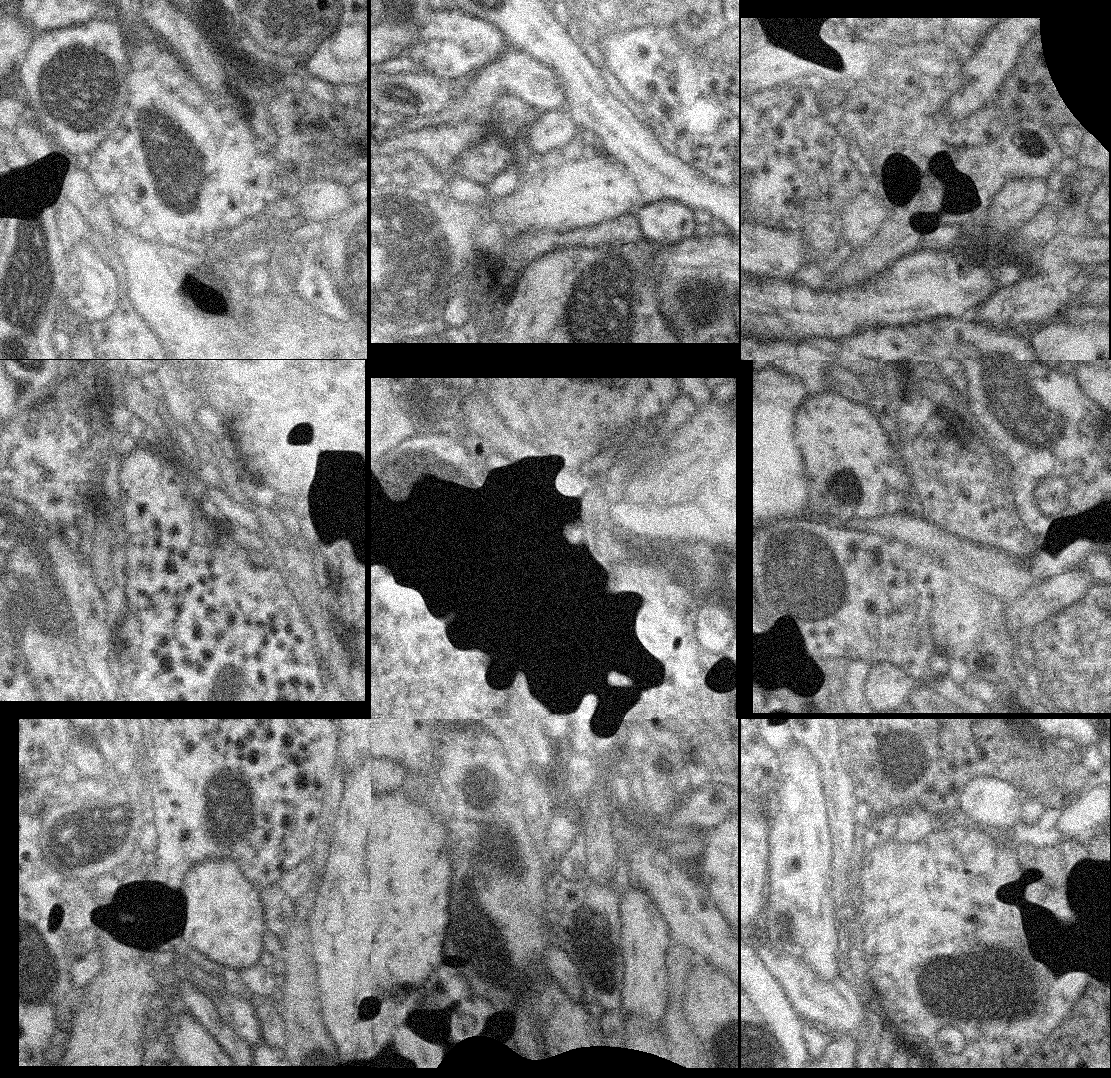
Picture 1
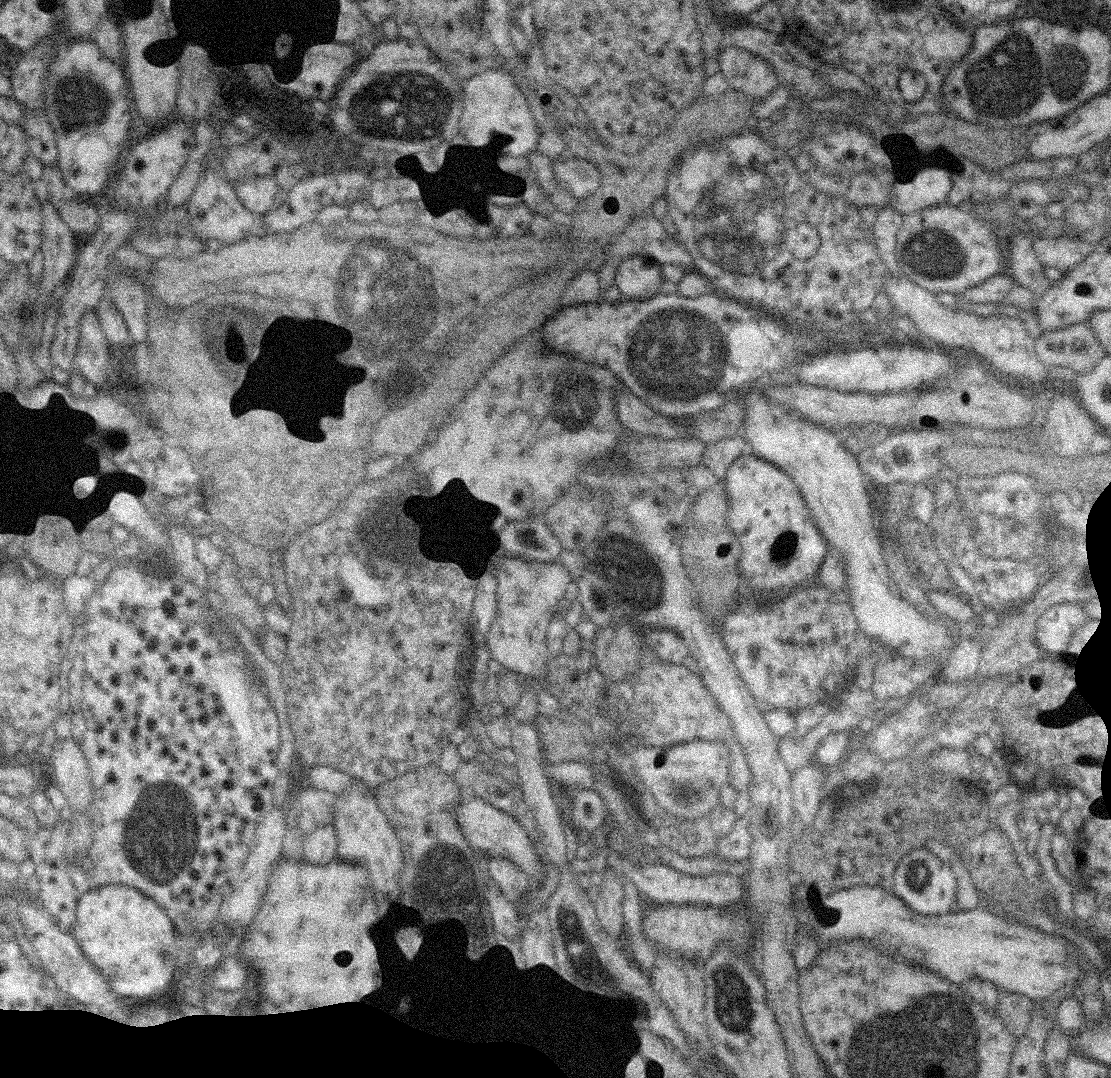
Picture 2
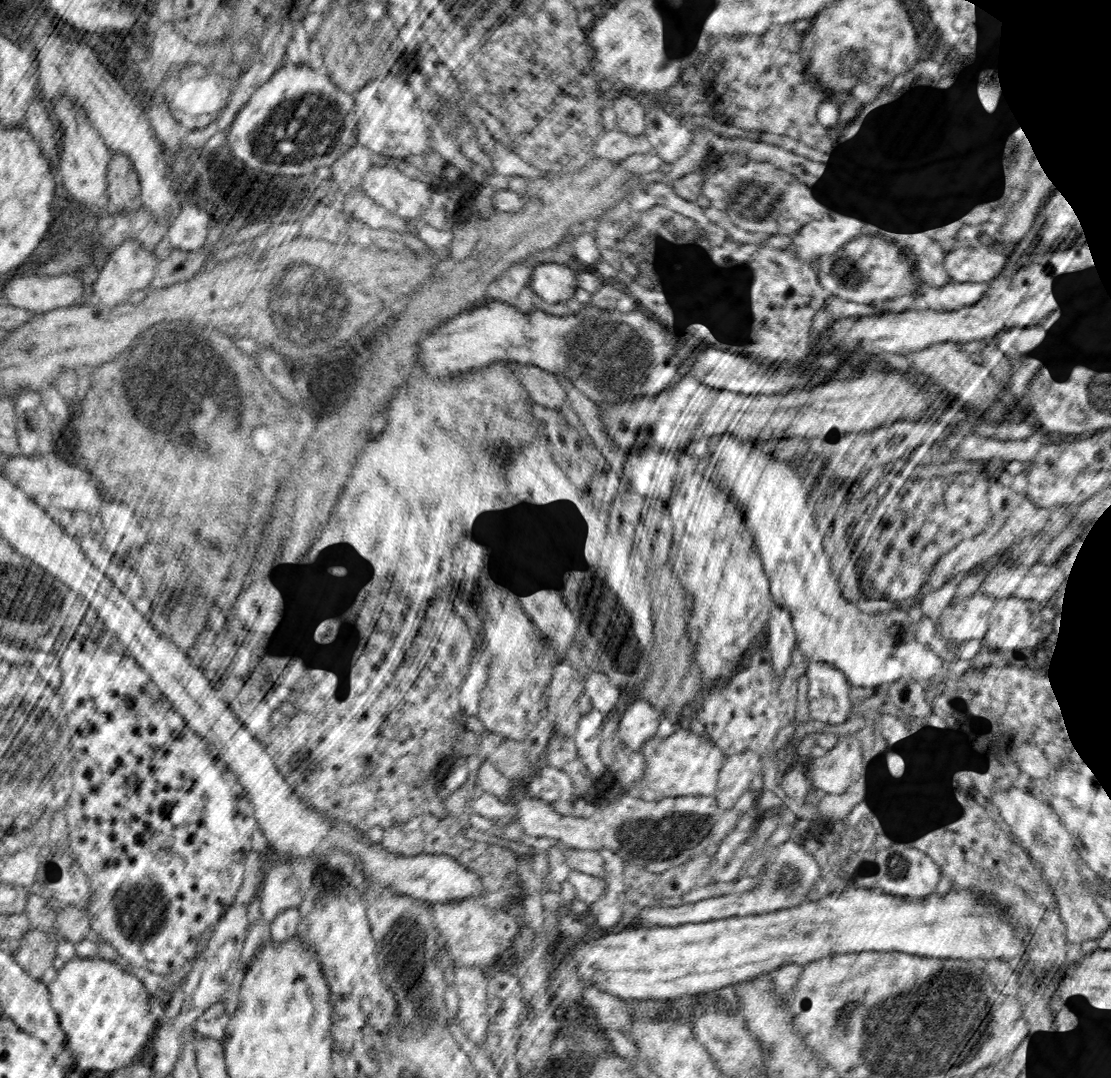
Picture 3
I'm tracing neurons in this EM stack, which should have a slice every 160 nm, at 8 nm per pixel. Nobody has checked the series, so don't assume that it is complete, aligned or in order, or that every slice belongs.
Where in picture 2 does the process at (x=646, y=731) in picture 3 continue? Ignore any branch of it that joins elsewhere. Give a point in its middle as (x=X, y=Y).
(x=669, y=644)

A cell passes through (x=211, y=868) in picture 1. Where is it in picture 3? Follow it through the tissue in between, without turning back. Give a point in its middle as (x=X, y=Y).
(x=108, y=1014)

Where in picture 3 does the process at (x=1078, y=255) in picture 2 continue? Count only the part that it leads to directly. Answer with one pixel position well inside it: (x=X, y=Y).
(x=977, y=264)

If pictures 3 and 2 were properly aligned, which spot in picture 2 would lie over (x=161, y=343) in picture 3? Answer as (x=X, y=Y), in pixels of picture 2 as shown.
(x=237, y=304)

